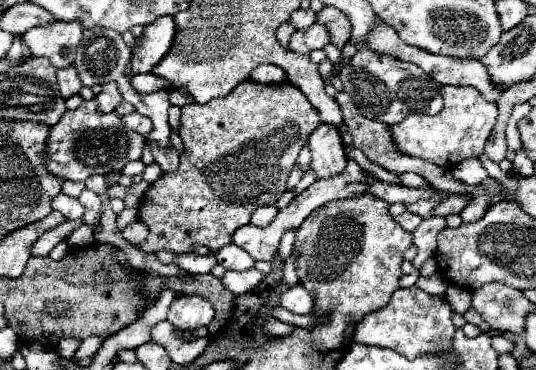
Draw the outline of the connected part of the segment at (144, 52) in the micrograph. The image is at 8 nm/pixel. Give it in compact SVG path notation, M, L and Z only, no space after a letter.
M161 16L157 22L143 26L143 34L135 38L131 52L131 70L133 74L151 72L151 68L167 54L175 34L173 16Z

